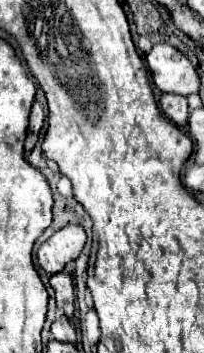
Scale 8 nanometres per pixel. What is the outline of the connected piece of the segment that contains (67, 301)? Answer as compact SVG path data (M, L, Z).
M55 273L51 277L51 287L55 289L55 299L57 307L71 319L73 317L73 301L75 301L75 289L73 289L73 279L67 273Z

